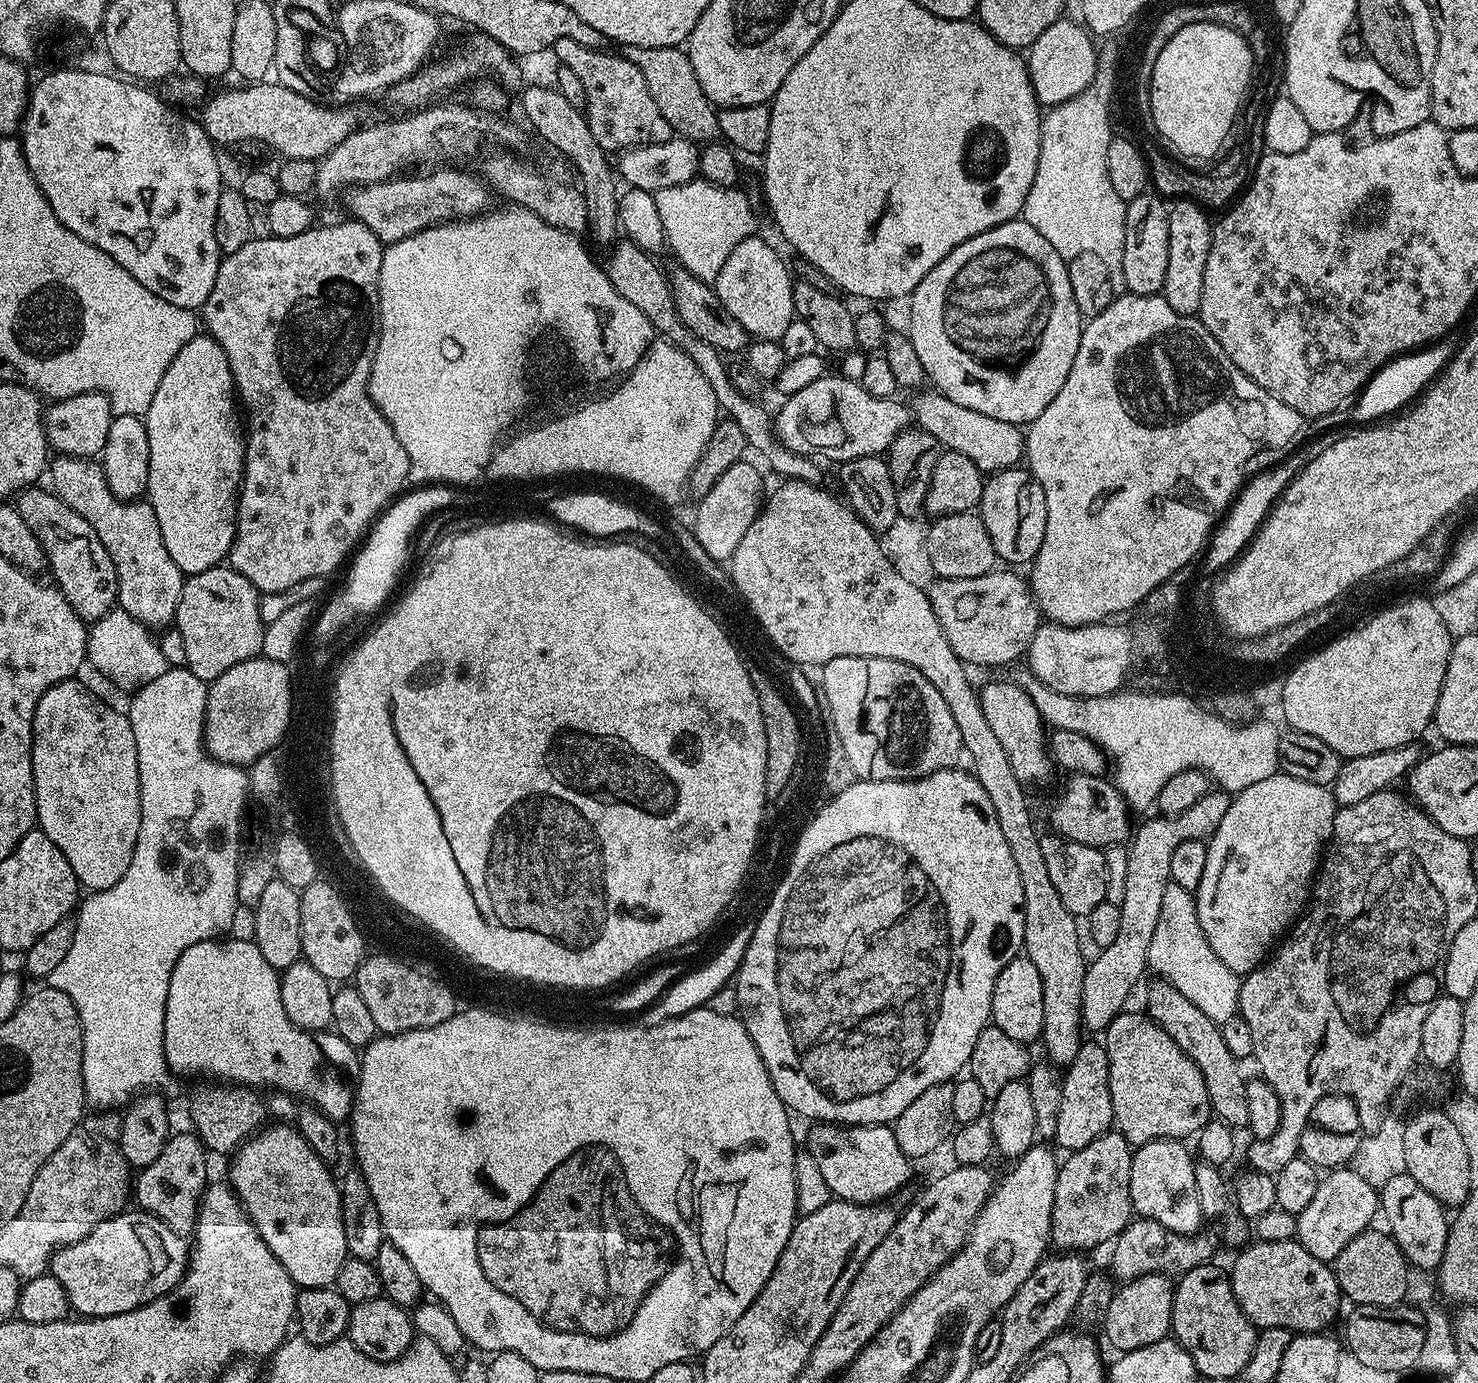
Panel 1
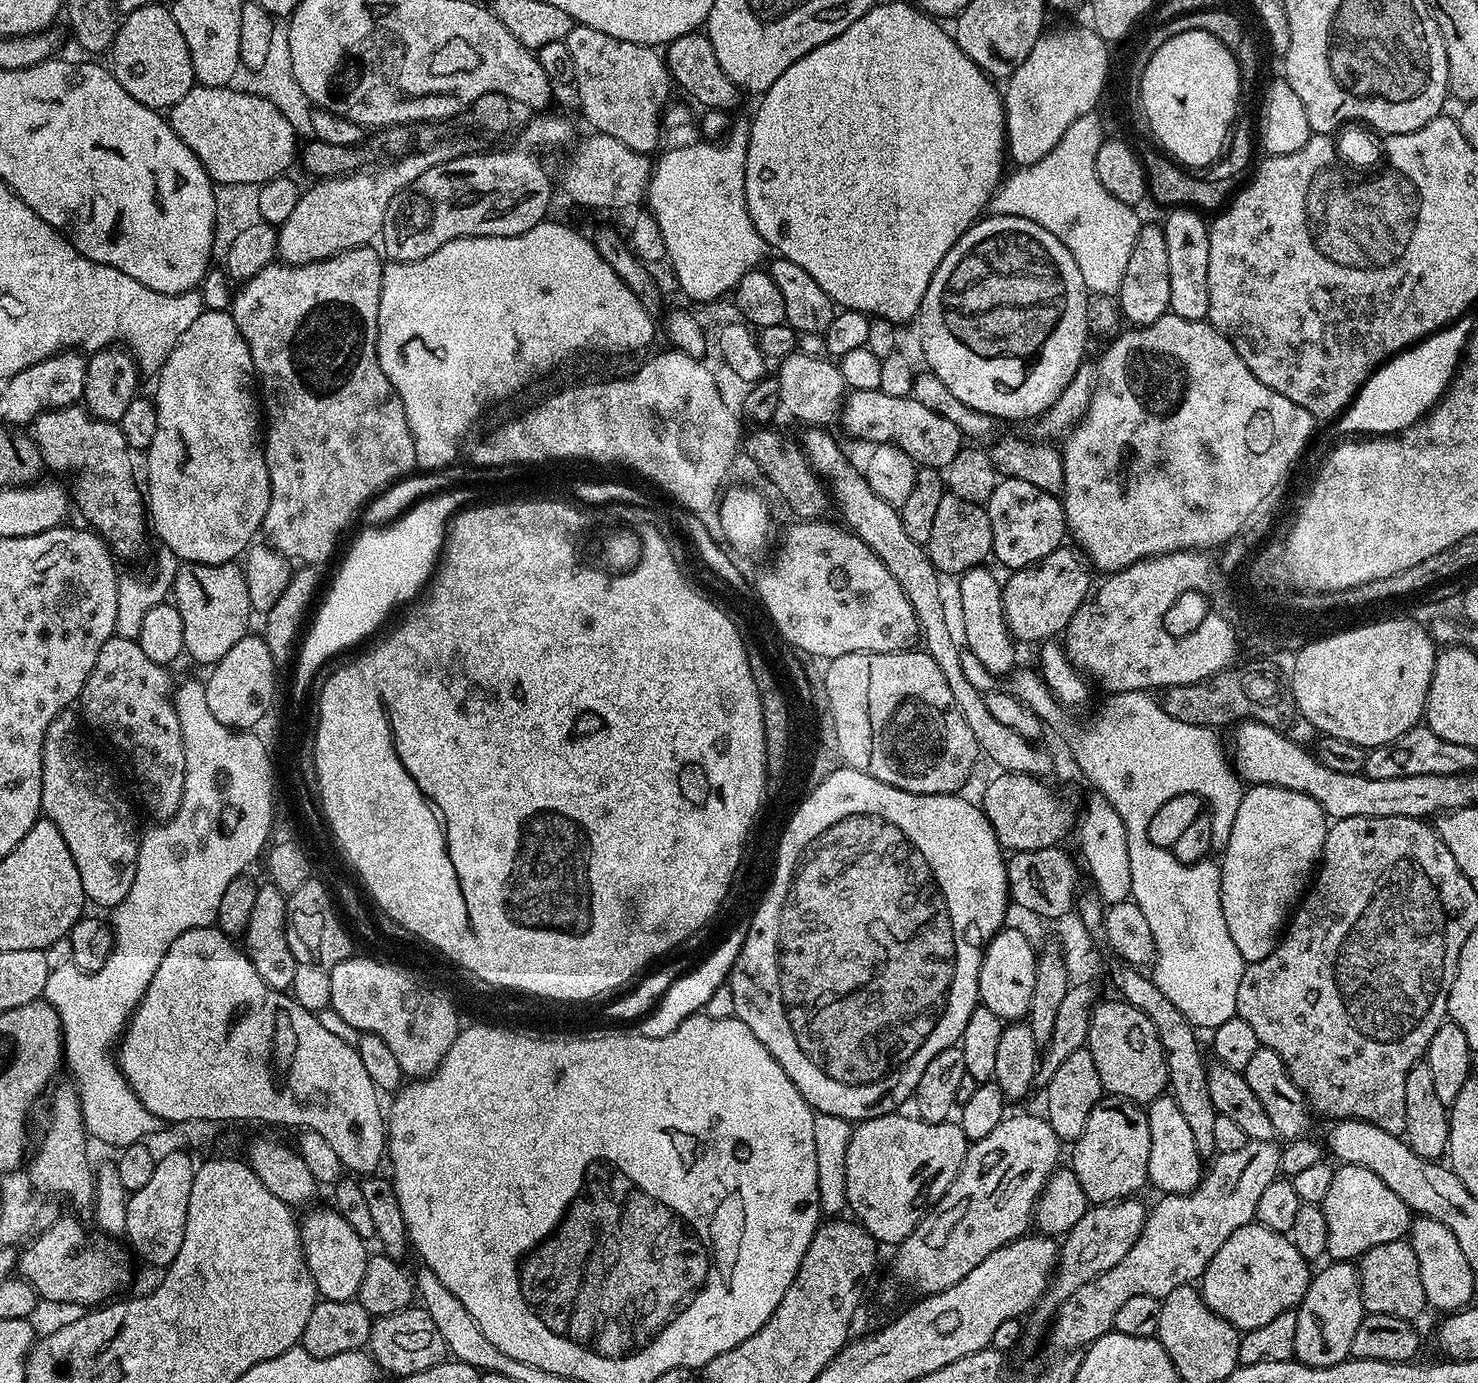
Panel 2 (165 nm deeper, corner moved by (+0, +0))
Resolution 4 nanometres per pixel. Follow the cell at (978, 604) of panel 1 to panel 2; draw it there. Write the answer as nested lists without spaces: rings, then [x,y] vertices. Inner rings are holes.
[[[1061,545],[1038,563],[1017,569],[1008,580],[1005,579],[1002,586],[1003,608],[1010,633],[1017,641],[1040,644],[1061,635],[1070,618],[1091,593],[1091,564],[1079,549],[1068,547]]]

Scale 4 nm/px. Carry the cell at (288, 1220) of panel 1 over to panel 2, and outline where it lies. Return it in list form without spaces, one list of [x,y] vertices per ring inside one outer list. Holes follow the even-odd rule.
[[[313,1207],[305,1220],[299,1221],[300,1244],[304,1247],[306,1266],[316,1283],[316,1291],[325,1300],[353,1299],[362,1286],[362,1278],[366,1274],[366,1262],[370,1255],[369,1245],[354,1229],[331,1207]]]

